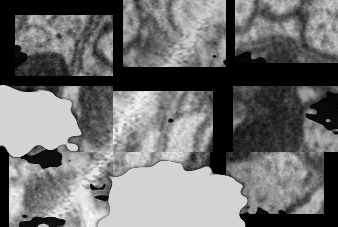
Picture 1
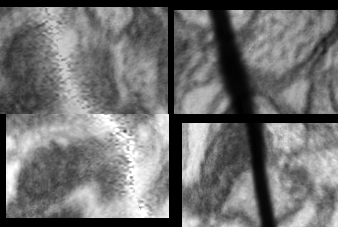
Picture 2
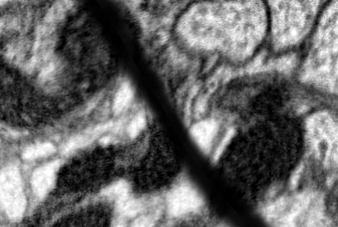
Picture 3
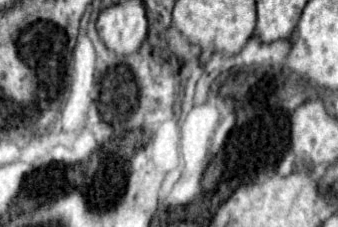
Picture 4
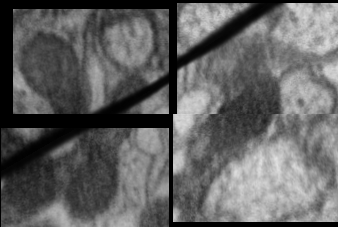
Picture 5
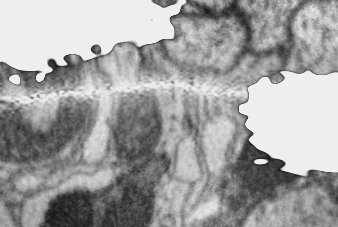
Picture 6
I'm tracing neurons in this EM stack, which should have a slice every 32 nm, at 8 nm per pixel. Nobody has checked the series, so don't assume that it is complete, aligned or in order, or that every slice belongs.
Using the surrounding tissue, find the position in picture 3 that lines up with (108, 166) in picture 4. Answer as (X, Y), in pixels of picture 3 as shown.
(160, 148)

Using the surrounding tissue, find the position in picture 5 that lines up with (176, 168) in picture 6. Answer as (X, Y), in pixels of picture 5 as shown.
(137, 136)

